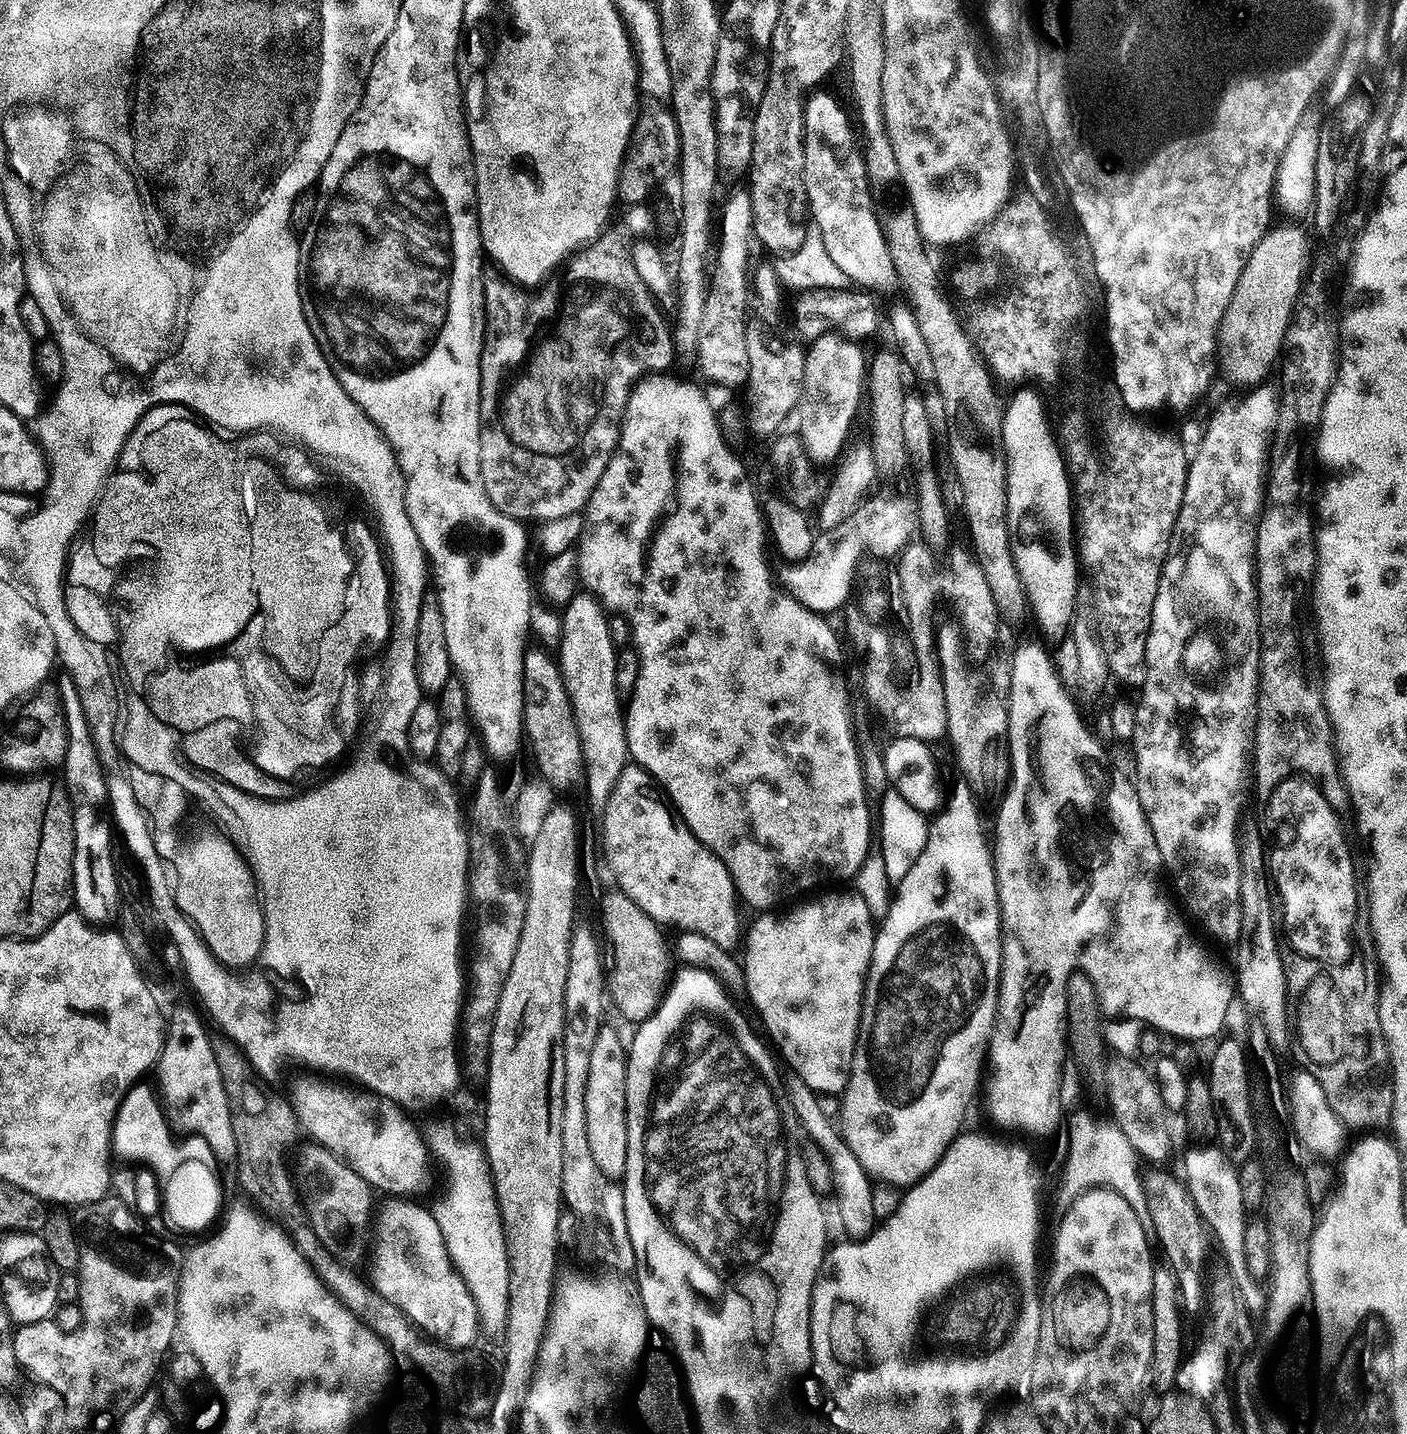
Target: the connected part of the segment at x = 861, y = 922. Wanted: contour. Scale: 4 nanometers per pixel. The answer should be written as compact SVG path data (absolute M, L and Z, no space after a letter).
M832 890L832 891L829 891L829 892L832 892L832 893L830 893L830 894L829 894L829 896L820 896L820 895L817 895L817 896L816 896L816 897L815 897L815 898L812 898L812 899L816 899L816 898L817 898L817 900L812 900L812 901L810 901L810 902L809 902L809 904L800 904L800 903L797 903L797 904L796 904L796 905L795 905L795 906L792 906L792 907L796 907L796 906L797 906L797 908L792 908L792 907L789 907L789 908L788 908L788 909L787 909L787 910L784 910L784 911L788 911L788 910L789 910L789 912L784 912L784 913L782 913L782 914L781 914L781 916L775 916L775 915L776 915L776 914L777 914L777 913L776 913L776 912L775 912L775 911L772 911L772 910L769 910L769 911L767 911L767 912L765 912L765 913L763 913L763 914L760 914L760 915L757 915L757 916L756 916L756 917L755 917L755 918L756 918L756 919L757 919L757 920L756 920L756 921L754 921L754 922L753 922L753 924L752 924L752 925L750 925L750 926L749 926L749 928L748 928L748 925L747 925L747 928L746 928L746 931L745 931L745 932L744 932L744 933L743 933L743 936L742 936L742 949L743 949L743 948L744 948L744 958L743 958L743 957L742 957L742 967L743 967L743 977L742 977L742 984L744 984L744 988L745 988L745 990L746 990L746 991L748 991L748 996L749 996L749 998L750 998L750 999L752 999L752 1004L753 1004L753 1006L754 1006L754 1007L756 1007L756 1012L757 1012L757 1014L758 1014L758 1015L760 1015L760 1020L761 1020L761 1022L762 1022L762 1023L764 1023L764 1028L765 1028L765 1030L766 1030L766 1031L768 1031L768 1036L769 1036L769 1037L768 1037L768 1036L767 1036L767 1039L768 1039L768 1040L769 1040L769 1041L771 1041L771 1043L772 1043L772 1044L773 1044L773 1045L774 1045L774 1048L775 1048L775 1051L776 1051L776 1052L777 1052L777 1053L779 1053L779 1055L780 1055L780 1056L781 1056L781 1057L782 1057L782 1060L783 1060L783 1056L782 1056L782 1055L784 1055L784 1060L785 1060L785 1062L786 1062L786 1063L788 1063L788 1064L789 1064L789 1066L790 1066L790 1067L792 1067L792 1068L793 1068L793 1069L791 1069L791 1071L792 1071L792 1072L793 1072L793 1073L794 1073L794 1074L795 1074L795 1076L797 1076L797 1077L798 1077L798 1078L800 1078L800 1079L801 1079L801 1080L802 1080L802 1082L804 1082L804 1083L805 1083L805 1084L806 1084L806 1086L808 1086L808 1087L810 1087L810 1088L812 1088L812 1090L813 1090L813 1092L815 1092L815 1093L817 1093L817 1094L823 1094L823 1092L836 1092L836 1094L840 1094L840 1093L843 1093L843 1090L844 1090L844 1088L845 1088L845 1086L846 1086L846 1085L848 1085L848 1072L849 1072L849 1071L850 1071L850 1069L851 1069L851 1068L852 1068L852 1059L853 1059L853 1058L854 1058L854 1050L855 1050L855 1049L856 1049L856 1039L857 1039L857 1038L858 1038L858 1034L859 1034L859 1033L860 1033L860 1008L861 1008L861 1007L862 1007L862 1006L863 1006L863 1004L864 1004L864 983L865 983L865 982L866 982L866 981L867 981L867 980L868 980L868 967L869 967L869 966L870 966L870 962L871 962L871 961L872 961L872 955L873 955L873 954L874 954L874 942L875 942L875 941L876 941L876 930L877 930L877 927L878 927L878 924L877 924L877 921L875 921L875 920L873 920L873 919L872 919L872 916L871 916L871 914L870 914L870 911L869 911L869 907L867 907L867 906L866 906L866 903L865 903L865 899L863 899L863 898L861 898L861 897L860 897L860 896L859 896L859 894L858 894L858 893L857 893L857 892L856 892L856 891L855 891L855 890L849 890L849 892L840 892L840 891L844 891L844 890Z

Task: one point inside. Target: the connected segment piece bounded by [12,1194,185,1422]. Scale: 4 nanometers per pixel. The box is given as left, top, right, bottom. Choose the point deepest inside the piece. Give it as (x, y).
(129, 1281)

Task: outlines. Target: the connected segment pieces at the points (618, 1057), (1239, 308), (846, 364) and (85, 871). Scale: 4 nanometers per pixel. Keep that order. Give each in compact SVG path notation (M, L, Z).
M605 1026L598 1030L598 1038L594 1042L594 1046L590 1053L590 1070L586 1074L586 1135L590 1141L590 1150L594 1154L594 1162L598 1162L598 1170L602 1170L602 1174L609 1181L616 1182L624 1175L624 1167L626 1166L626 1154L628 1153L628 1131L626 1130L626 1098L624 1091L626 1090L626 1070L628 1069L628 1054L626 1051L625 1041L620 1041L620 1036L611 1026Z
M1296 224L1269 227L1254 246L1250 258L1246 258L1238 286L1234 286L1234 298L1230 298L1230 306L1226 306L1226 314L1220 323L1218 341L1219 367L1234 383L1250 386L1267 377L1264 375L1271 362L1275 358L1277 361L1281 353L1309 267L1308 236Z
M833 330L815 337L804 354L804 389L800 392L800 440L811 460L832 460L839 454L848 430L865 399L866 354L859 343Z
M61 675L61 680L55 681L60 692L60 705L66 722L66 754L62 765L62 783L72 801L72 825L74 826L74 858L72 859L72 898L75 911L85 920L100 926L115 917L122 897L119 896L120 884L116 881L116 860L112 857L112 836L114 840L114 825L110 819L108 807L108 787L104 767L98 758L98 750L94 746L94 738L90 734L90 726L86 722L86 710L82 710L82 698L78 698L78 690L74 680L68 675Z

